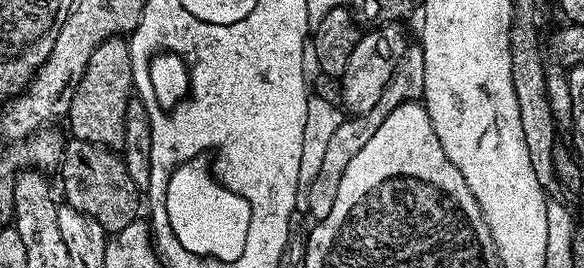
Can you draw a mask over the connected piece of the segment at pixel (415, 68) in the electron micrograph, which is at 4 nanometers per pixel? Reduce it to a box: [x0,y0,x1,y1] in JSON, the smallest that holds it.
[306,42,426,221]

